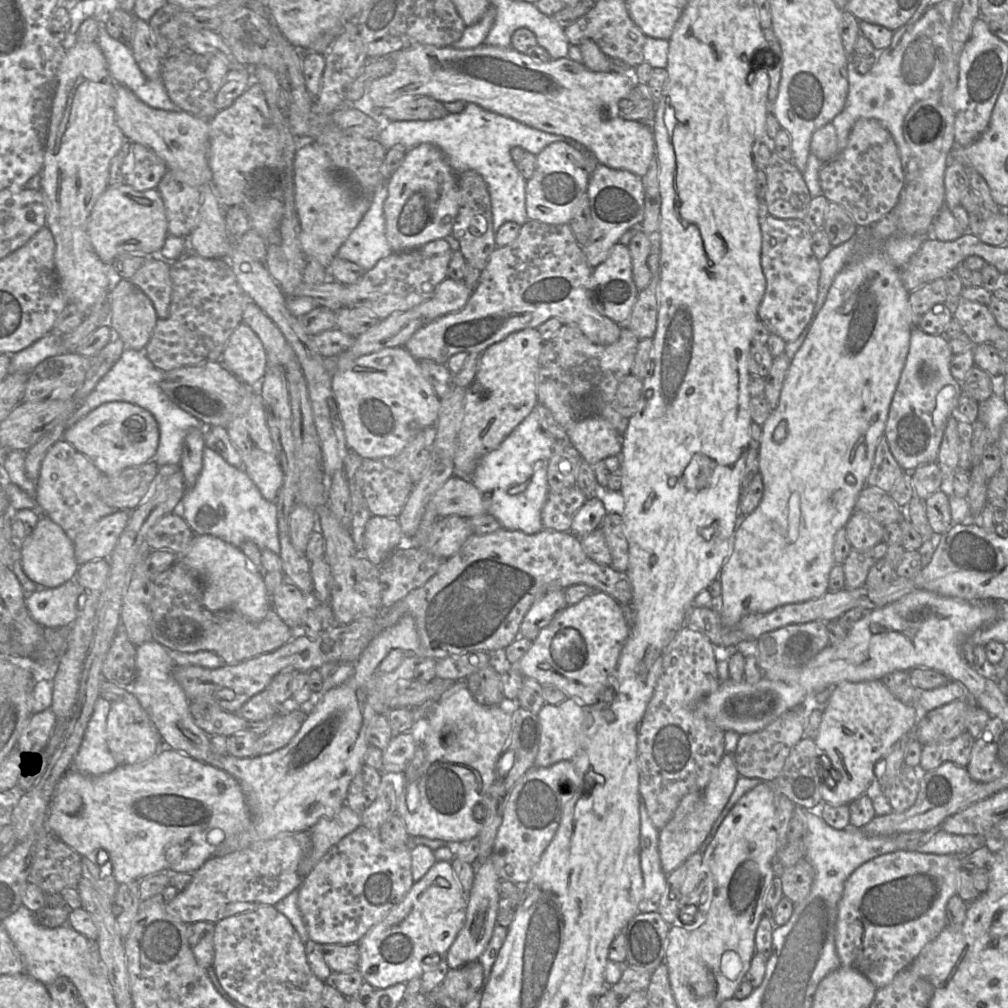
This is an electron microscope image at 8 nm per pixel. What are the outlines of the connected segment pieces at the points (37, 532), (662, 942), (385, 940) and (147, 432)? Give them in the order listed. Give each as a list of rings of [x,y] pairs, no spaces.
[[[43,514],[20,546],[20,562],[27,576],[46,588],[55,588],[75,579],[81,566],[75,557],[72,541],[63,528]]]
[[[658,912],[637,913],[621,933],[625,936],[627,964],[653,972],[664,962],[670,926]]]
[[[436,861],[387,916],[358,942],[358,971],[374,988],[406,983],[423,975],[424,960],[436,953],[444,957],[466,919],[467,897],[453,872],[451,862]]]
[[[125,401],[103,403],[65,430],[63,439],[88,457],[103,475],[117,475],[125,468],[151,461],[159,442],[159,428],[146,409]]]

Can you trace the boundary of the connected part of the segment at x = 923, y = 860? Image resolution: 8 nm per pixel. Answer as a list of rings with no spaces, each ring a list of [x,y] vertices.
[[[896,850],[875,857],[860,865],[845,882],[843,894],[838,903],[835,946],[841,966],[851,968],[863,974],[874,984],[877,989],[885,987],[891,983],[898,973],[905,968],[908,968],[922,952],[922,950],[947,926],[946,907],[949,899],[957,894],[958,877],[960,871],[962,870],[961,858],[962,856],[958,854],[937,855],[921,853],[919,851]]]

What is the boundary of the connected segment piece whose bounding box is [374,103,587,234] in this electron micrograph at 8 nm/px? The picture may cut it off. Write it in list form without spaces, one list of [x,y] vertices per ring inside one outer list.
[[[467,103],[464,110],[460,113],[450,113],[444,118],[434,120],[413,120],[413,121],[387,121],[379,124],[379,134],[374,137],[386,149],[390,150],[393,146],[401,144],[408,149],[423,143],[430,143],[437,146],[447,158],[450,166],[456,173],[466,170],[474,170],[480,174],[487,184],[491,199],[492,224],[494,234],[500,226],[507,222],[513,221],[520,226],[528,221],[526,212],[526,180],[521,176],[515,162],[513,161],[510,151],[513,147],[520,147],[524,151],[530,152],[537,156],[545,147],[557,142],[563,141],[579,150],[581,153],[587,152],[580,144],[560,135],[543,132],[508,117],[496,114],[483,109],[474,104]]]

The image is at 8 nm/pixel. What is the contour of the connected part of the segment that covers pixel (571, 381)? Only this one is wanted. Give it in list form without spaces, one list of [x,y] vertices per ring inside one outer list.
[[[562,325],[541,349],[536,374],[538,401],[552,412],[565,432],[573,421],[600,416],[623,435],[629,419],[614,409],[613,402],[620,382],[631,373],[639,341],[625,325],[621,325],[619,339],[610,345],[595,344],[578,328]]]

